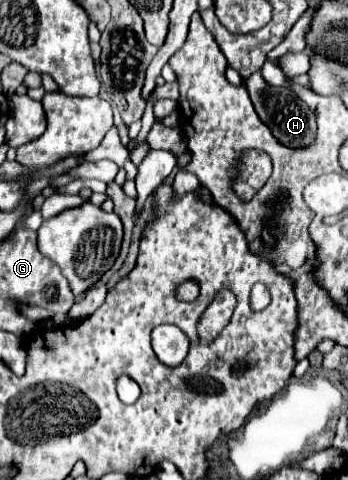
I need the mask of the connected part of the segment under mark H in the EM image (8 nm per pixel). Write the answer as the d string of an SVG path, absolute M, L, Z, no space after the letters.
M256 72L254 76L250 76L246 80L246 90L250 94L250 100L256 108L256 114L260 116L260 120L274 132L274 138L292 148L292 150L298 150L298 148L306 148L306 146L312 146L314 144L314 138L316 138L316 114L290 90L290 88L274 88L274 86L268 86L260 72Z

